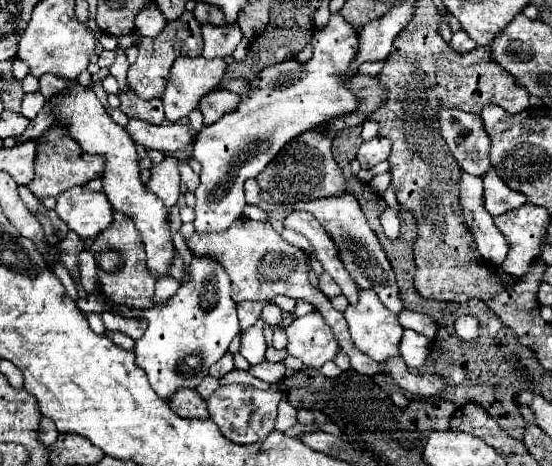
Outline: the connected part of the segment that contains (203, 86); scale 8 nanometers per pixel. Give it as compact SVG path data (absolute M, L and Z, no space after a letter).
M180 56L180 58L176 58L176 62L170 68L170 76L168 76L164 98L162 98L166 118L172 120L172 122L178 122L184 116L188 116L198 106L200 98L204 94L212 92L218 86L218 82L222 80L224 72L226 72L226 62L222 58L212 58L212 60L208 60L204 56L196 56L196 58Z

